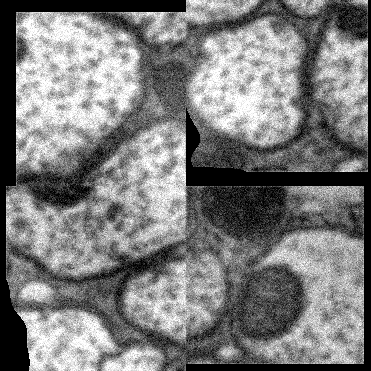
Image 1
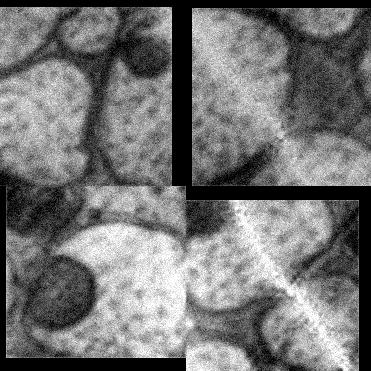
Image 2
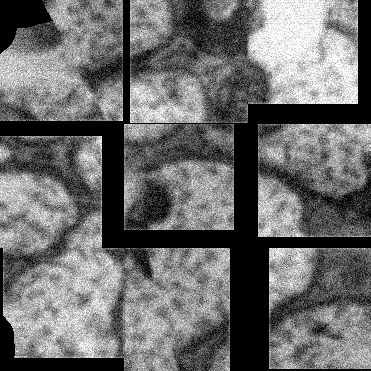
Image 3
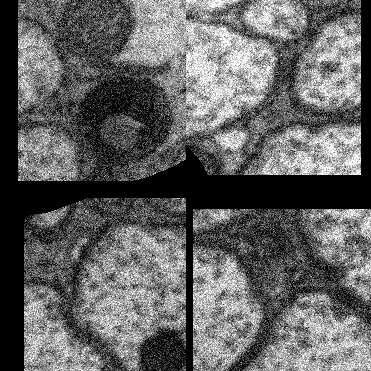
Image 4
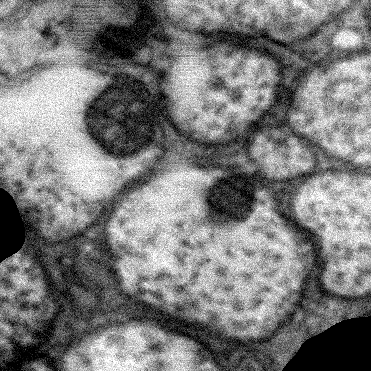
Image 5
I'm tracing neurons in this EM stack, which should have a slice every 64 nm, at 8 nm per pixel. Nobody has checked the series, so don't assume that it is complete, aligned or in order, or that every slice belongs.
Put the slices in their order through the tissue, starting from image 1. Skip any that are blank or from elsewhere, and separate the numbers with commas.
1, 2, 3, 4, 5

